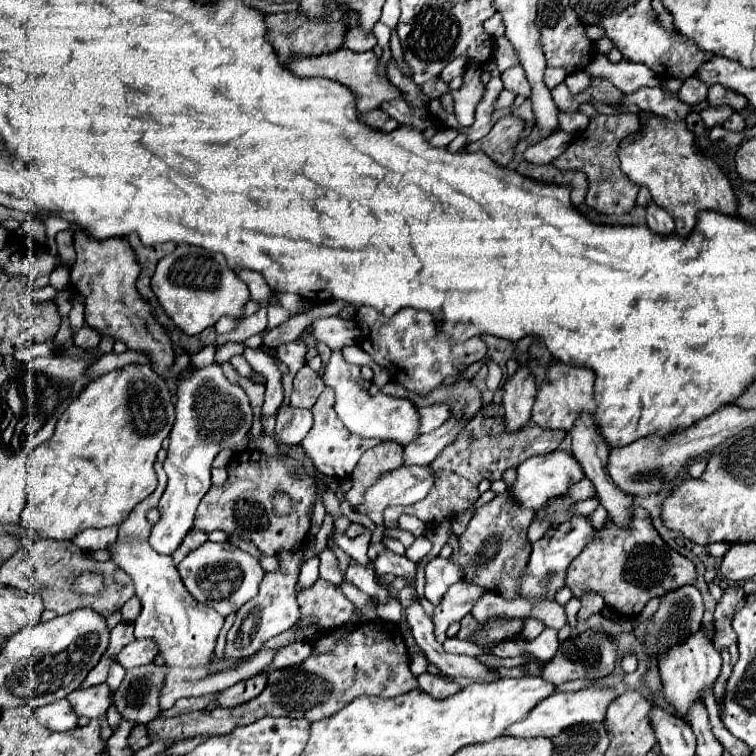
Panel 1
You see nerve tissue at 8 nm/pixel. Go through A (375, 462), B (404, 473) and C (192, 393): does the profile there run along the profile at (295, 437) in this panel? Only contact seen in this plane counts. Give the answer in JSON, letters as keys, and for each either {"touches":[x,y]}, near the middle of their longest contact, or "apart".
{"A":"apart","B":"apart","C":"apart"}

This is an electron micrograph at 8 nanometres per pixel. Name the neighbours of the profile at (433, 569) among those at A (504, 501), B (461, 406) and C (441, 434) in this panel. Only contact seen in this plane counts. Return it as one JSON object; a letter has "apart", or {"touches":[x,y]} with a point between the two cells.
{"A":{"touches":[458,565]},"B":"apart","C":"apart"}

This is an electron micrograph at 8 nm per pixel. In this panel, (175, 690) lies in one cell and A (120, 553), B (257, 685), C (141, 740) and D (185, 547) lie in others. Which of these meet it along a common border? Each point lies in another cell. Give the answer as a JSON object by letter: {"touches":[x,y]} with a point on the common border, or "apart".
{"A":{"touches":[188,667]},"B":{"touches":[235,683]},"C":"apart","D":"apart"}

